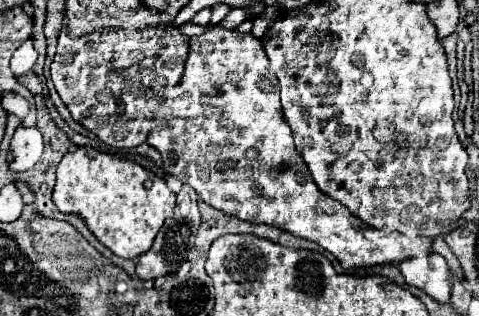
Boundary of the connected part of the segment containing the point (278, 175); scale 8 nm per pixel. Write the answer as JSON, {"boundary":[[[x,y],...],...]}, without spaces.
{"boundary":[[[209,26],[201,36],[193,36],[189,40],[189,54],[181,82],[173,84],[173,88],[165,92],[165,104],[161,104],[161,112],[153,116],[153,128],[149,128],[147,142],[155,146],[163,156],[165,172],[195,188],[201,200],[209,206],[239,220],[277,226],[295,236],[313,240],[329,250],[343,264],[343,268],[373,266],[383,262],[395,264],[411,256],[413,250],[421,250],[425,254],[431,252],[431,238],[411,240],[399,232],[387,234],[385,230],[369,228],[365,222],[357,220],[357,216],[353,216],[349,208],[325,196],[317,188],[313,176],[309,174],[309,168],[305,168],[305,160],[295,148],[291,128],[289,124],[285,124],[277,78],[269,70],[269,58],[263,52],[261,40],[251,32],[243,34],[237,30],[227,30],[223,26]]]}

